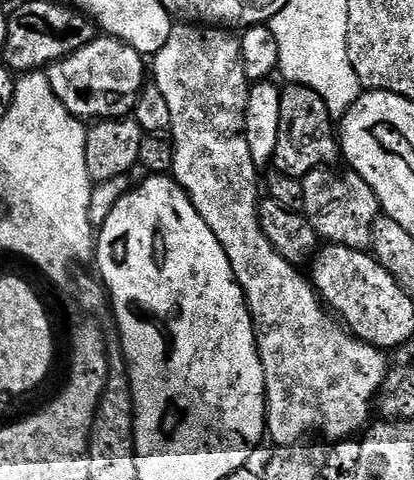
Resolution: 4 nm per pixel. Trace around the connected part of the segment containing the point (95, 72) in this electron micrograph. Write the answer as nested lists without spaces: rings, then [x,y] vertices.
[[[97,36],[89,45],[84,46],[76,52],[69,53],[62,59],[56,59],[54,63],[46,69],[49,82],[53,86],[53,94],[61,98],[65,110],[69,110],[76,118],[88,118],[95,116],[96,121],[100,120],[121,120],[130,117],[138,106],[139,96],[142,94],[149,76],[143,73],[143,63],[145,58],[142,53],[127,43],[115,37]]]

